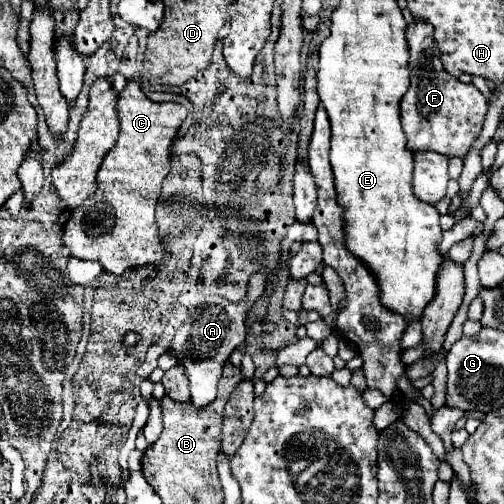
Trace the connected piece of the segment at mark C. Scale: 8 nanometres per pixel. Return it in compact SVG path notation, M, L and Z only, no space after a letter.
M130 81L118 97L118 117L120 117L120 137L116 147L106 155L98 171L98 189L88 197L64 225L64 243L70 255L76 259L100 261L108 273L122 275L126 269L160 263L164 259L164 241L158 233L154 209L160 197L162 181L170 173L170 147L172 141L186 119L186 107L180 103L154 103L150 101L136 81Z

